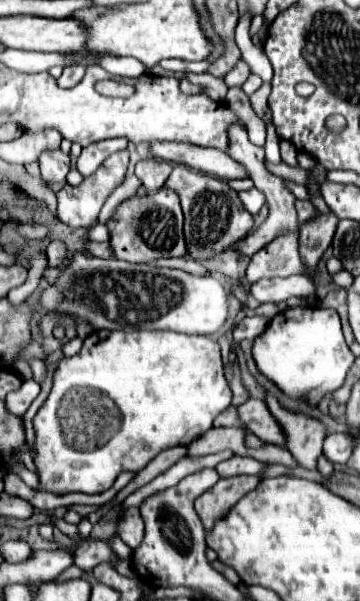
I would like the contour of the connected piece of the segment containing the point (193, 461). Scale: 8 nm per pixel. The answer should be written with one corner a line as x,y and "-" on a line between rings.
222,451
222,453
214,453
214,455
200,455
200,457
184,457
176,465
172,465
168,471
158,475
154,481
150,481
148,485
144,485
138,491
134,491
132,495
128,495
126,501
124,501
124,507
130,507
130,505
138,507
140,501
144,501
148,495
176,485
180,479
184,479
190,473
202,471
206,467
216,467
220,461
230,459
230,457
232,457
230,451

